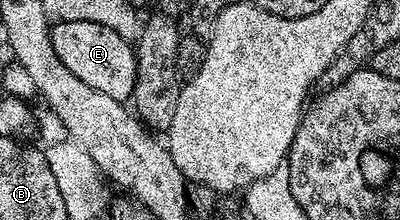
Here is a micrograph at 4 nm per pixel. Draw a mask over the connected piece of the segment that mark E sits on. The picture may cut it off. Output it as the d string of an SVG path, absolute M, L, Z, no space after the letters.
M64 20L59 23L53 23L50 31L54 54L58 54L62 66L76 78L82 78L86 86L94 86L94 90L102 90L102 94L110 94L115 100L127 101L136 81L136 50L130 41L98 22Z

